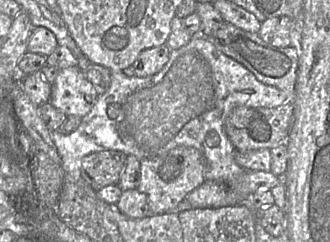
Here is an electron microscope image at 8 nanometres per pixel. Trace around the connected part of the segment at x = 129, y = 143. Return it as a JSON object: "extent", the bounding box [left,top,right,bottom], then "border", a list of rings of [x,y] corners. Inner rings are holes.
{"extent":[50,34,292,196],"border":[[[200,34],[193,36],[183,47],[171,50],[168,62],[154,75],[137,77],[127,76],[122,71],[111,71],[109,88],[97,97],[92,109],[82,117],[78,128],[70,134],[50,130],[50,136],[61,157],[65,182],[75,182],[80,188],[84,187],[90,196],[97,195],[97,192],[81,177],[82,158],[102,150],[122,151],[141,160],[161,156],[178,146],[194,147],[205,157],[205,179],[227,182],[245,171],[236,163],[235,147],[224,130],[227,115],[237,106],[275,108],[288,101],[292,102],[292,97],[276,87],[258,81],[249,70],[220,52],[207,37]]]}

